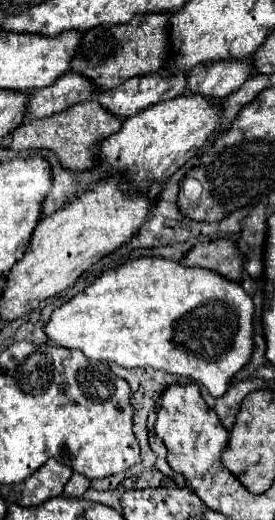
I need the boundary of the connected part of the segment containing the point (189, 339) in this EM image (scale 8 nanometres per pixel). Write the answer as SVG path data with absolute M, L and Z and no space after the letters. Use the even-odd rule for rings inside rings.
M140 257L140 259L128 261L128 263L124 263L124 265L116 267L116 269L110 269L110 271L102 273L90 287L86 287L82 293L74 295L62 307L54 309L52 317L44 323L44 333L54 345L66 347L66 349L80 349L92 361L116 363L116 365L126 367L126 369L152 367L152 369L160 369L160 371L166 371L166 373L184 375L184 377L190 377L190 379L202 383L210 391L212 397L222 397L226 393L228 383L234 377L234 373L238 373L248 363L248 359L252 355L252 315L254 315L252 299L244 293L240 283L234 283L234 281L228 281L228 279L224 281L222 275L218 275L218 273L214 273L210 269L194 269L194 267L186 267L182 263L160 259L160 257Z

